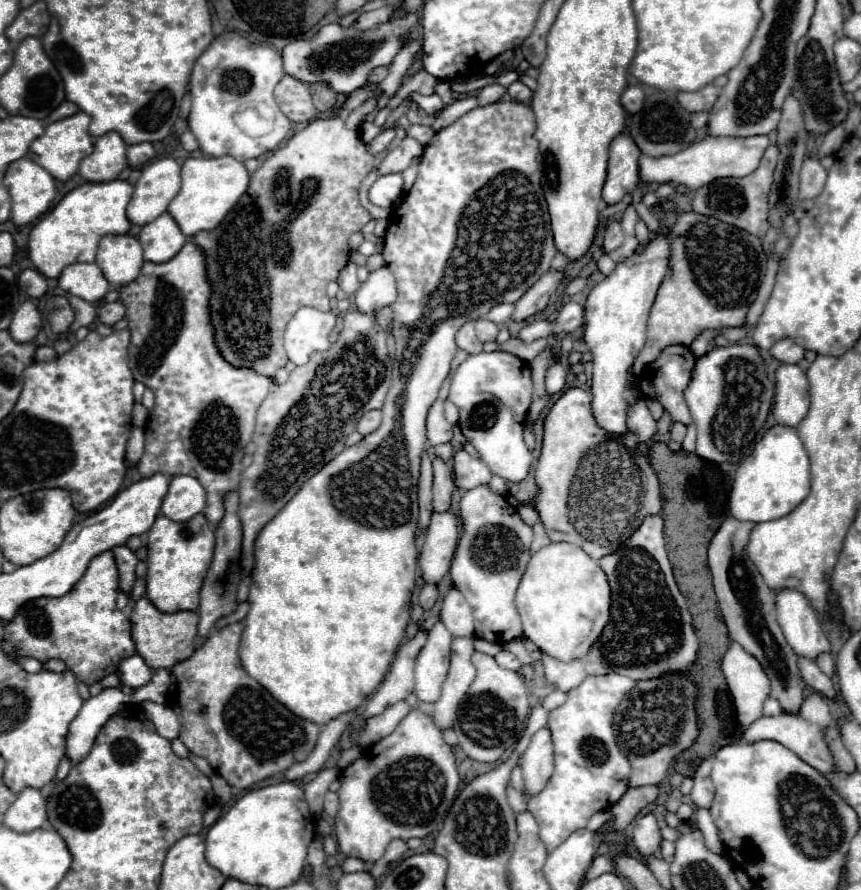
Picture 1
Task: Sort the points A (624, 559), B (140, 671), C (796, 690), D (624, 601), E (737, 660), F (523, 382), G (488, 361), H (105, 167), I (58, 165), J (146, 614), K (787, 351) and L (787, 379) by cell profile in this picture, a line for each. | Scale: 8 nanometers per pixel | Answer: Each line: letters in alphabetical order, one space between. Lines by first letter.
A D
B
C
E
F G
H
I
J
K
L

